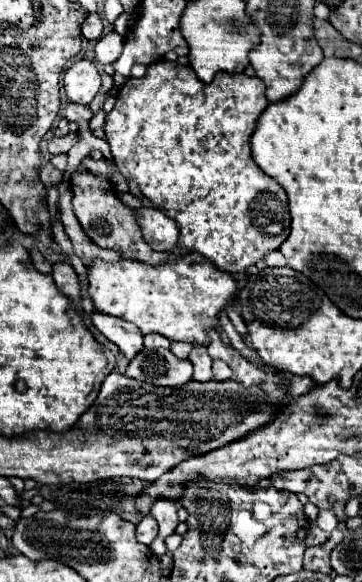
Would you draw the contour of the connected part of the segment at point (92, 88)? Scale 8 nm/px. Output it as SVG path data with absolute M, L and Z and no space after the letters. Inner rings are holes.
M77 60L65 74L65 94L69 102L89 104L101 88L101 76L93 62Z

